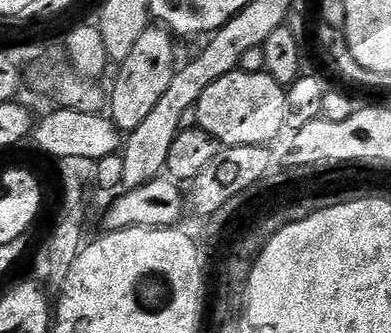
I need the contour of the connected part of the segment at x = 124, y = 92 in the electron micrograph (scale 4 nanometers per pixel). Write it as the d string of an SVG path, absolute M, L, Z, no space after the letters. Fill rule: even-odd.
M150 25L134 42L129 57L118 64L119 76L115 84L109 87L109 118L120 133L130 133L145 121L157 101L169 90L169 81L173 81L177 70L175 63L175 43L172 32L159 25Z

